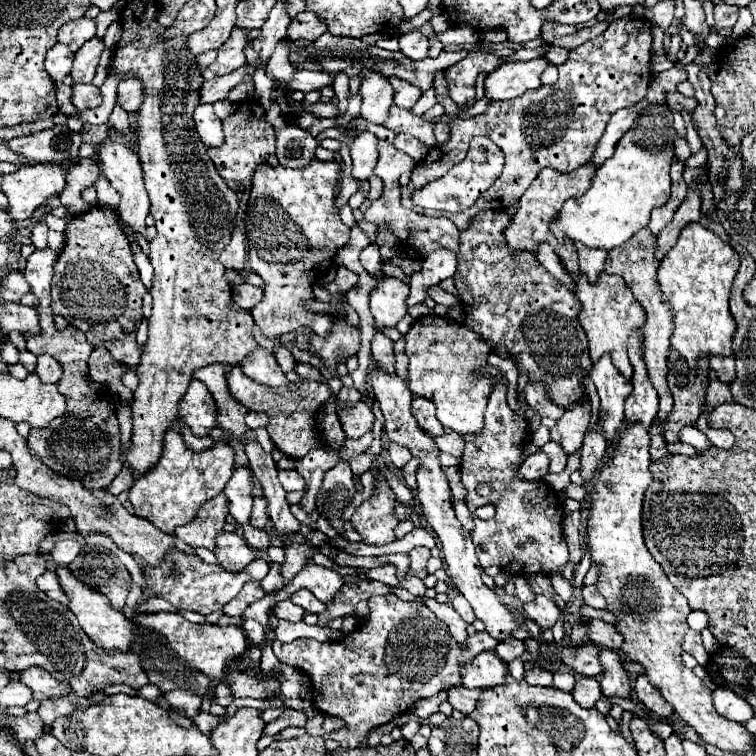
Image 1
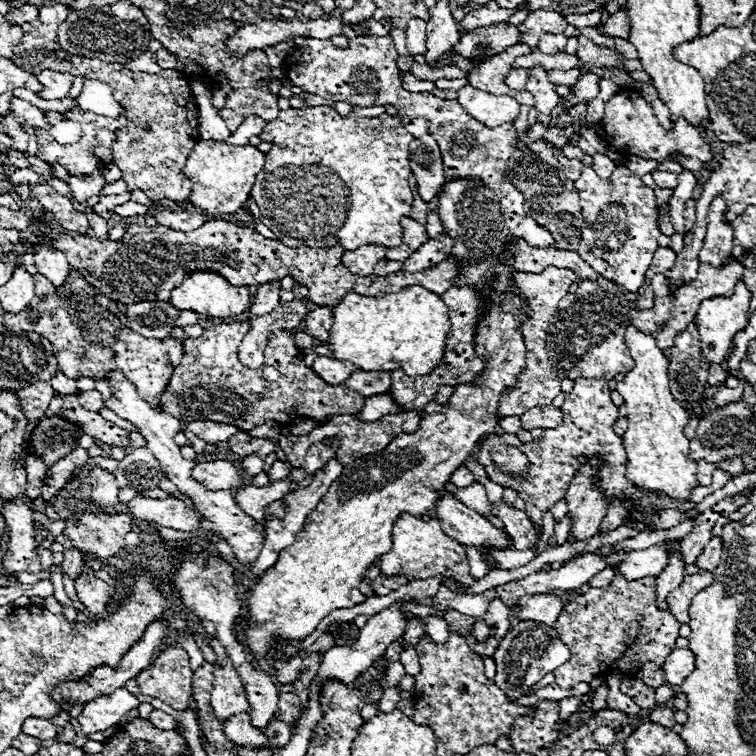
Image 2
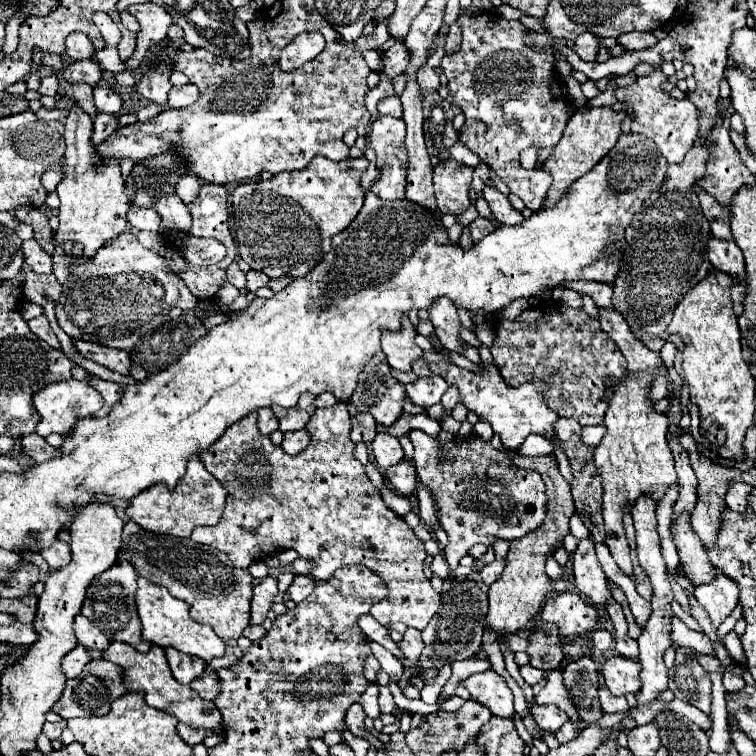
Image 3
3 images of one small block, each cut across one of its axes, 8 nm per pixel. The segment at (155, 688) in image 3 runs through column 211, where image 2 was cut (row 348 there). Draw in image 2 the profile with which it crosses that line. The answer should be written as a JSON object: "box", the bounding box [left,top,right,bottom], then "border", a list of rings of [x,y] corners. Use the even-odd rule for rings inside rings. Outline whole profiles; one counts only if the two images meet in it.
{"box":[694,282,750,364],"border":[[[744,282],[736,284],[734,296],[730,296],[730,298],[710,298],[710,300],[704,300],[700,304],[694,324],[696,324],[696,330],[700,334],[702,354],[704,354],[704,358],[708,362],[714,362],[714,364],[724,362],[724,358],[726,358],[726,354],[730,350],[734,334],[740,332],[742,328],[746,328],[746,324],[748,324],[748,318],[746,318],[748,304],[750,304],[750,290],[744,286]]]}

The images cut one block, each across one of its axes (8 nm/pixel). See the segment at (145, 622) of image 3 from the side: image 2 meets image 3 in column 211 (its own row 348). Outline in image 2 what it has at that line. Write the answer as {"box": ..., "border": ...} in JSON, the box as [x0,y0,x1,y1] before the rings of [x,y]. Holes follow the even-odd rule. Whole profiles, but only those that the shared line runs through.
{"box":[616,326,698,500],"border":[[[628,326],[624,344],[636,362],[636,366],[626,372],[626,378],[616,386],[628,408],[628,430],[622,436],[628,454],[626,476],[640,488],[660,490],[670,498],[686,500],[692,488],[698,486],[696,462],[690,458],[688,440],[684,436],[690,414],[670,394],[668,358],[658,348],[656,338],[638,332],[634,326]]]}

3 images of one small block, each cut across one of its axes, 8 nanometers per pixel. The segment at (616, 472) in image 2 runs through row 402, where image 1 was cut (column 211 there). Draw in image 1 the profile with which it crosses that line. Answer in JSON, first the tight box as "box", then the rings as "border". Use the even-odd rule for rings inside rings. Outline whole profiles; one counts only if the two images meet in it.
{"box":[140,548,268,614],"border":[[[174,548],[174,552],[152,568],[142,568],[144,574],[144,590],[142,590],[142,598],[140,602],[146,602],[148,598],[164,598],[168,600],[174,608],[188,608],[200,614],[212,614],[216,610],[222,610],[240,590],[246,582],[250,580],[264,580],[264,576],[268,574],[268,562],[264,558],[256,558],[252,560],[252,564],[248,564],[248,568],[240,570],[240,572],[226,572],[222,566],[218,564],[208,564],[202,558],[194,556],[194,554],[186,554],[178,548]]]}

